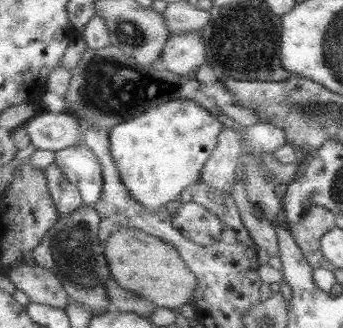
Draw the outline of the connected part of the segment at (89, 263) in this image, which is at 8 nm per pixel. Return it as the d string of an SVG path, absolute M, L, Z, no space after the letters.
M82 203L76 210L61 218L59 222L44 236L31 255L36 265L43 266L57 276L63 284L65 292L75 303L93 307L95 310L113 308L105 282L111 278L111 266L107 257L107 241L100 239L100 216L91 204Z

